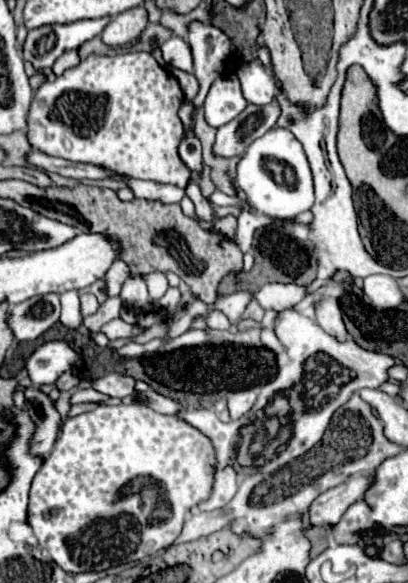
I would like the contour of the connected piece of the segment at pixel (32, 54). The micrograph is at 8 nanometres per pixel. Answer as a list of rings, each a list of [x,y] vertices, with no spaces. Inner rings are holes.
[[[104,16],[96,20],[76,20],[70,24],[46,24],[28,30],[24,58],[30,60],[34,68],[48,68],[66,50],[78,50],[84,42],[98,36],[108,22],[110,16]]]

